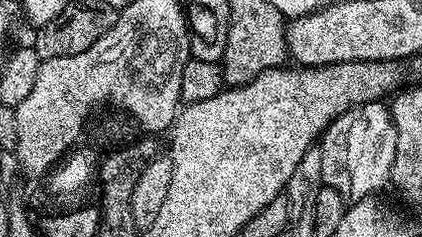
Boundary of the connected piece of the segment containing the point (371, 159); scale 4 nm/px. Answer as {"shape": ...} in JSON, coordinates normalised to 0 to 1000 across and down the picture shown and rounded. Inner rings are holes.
{"shape":[[[912,426],[865,430],[860,447],[836,447],[825,473],[791,502],[758,586],[761,705],[765,772],[806,810],[822,844],[846,844],[893,823],[905,781],[924,768],[929,675],[938,658],[938,540],[924,485],[924,451]]]}

